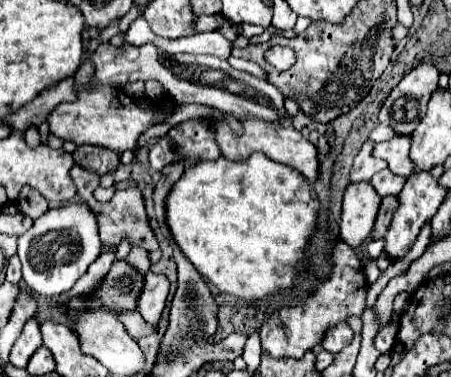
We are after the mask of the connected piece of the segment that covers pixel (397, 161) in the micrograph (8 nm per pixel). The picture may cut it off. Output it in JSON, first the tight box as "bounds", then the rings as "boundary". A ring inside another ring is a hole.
{"bounds":[373,136,413,176],"boundary":[[[395,136],[393,140],[375,144],[373,156],[383,158],[393,174],[411,176],[413,172],[413,168],[409,168],[409,136]]]}

